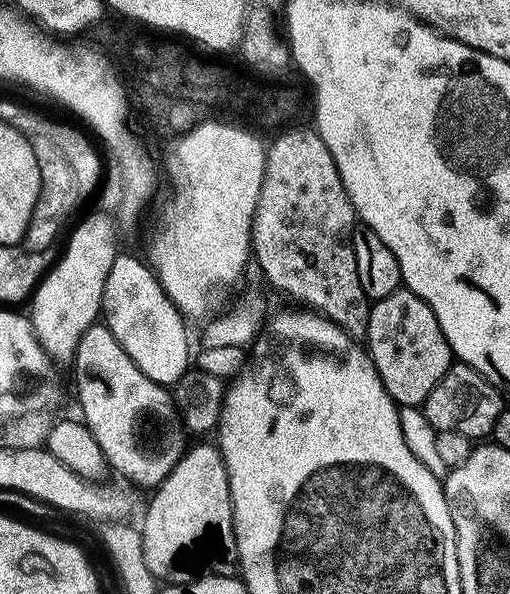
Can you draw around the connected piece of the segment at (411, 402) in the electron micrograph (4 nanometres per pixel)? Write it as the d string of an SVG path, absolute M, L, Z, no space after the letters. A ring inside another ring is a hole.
M400 287L392 295L371 304L370 321L366 324L364 340L370 344L368 346L370 360L374 362L374 370L382 380L383 387L392 400L402 407L421 406L452 364L450 345L446 342L446 336L432 307L405 287Z

